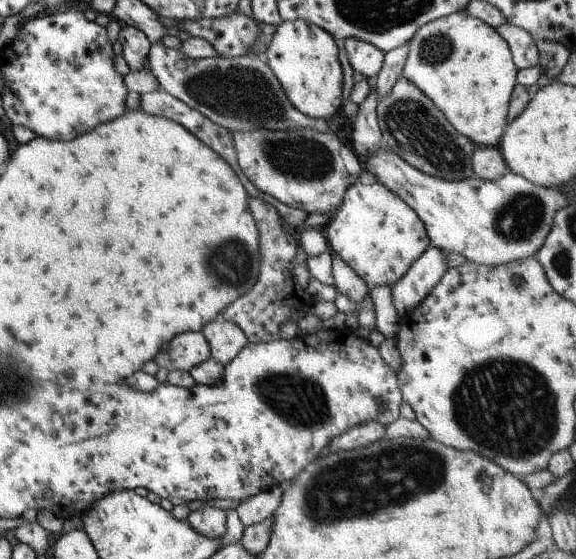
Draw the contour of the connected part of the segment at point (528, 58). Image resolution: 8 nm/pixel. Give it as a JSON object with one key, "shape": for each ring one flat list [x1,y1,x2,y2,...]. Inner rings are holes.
{"shape":[[506,21,495,27,495,30,508,44,512,61,517,70,537,65,539,55,537,54,535,41,528,32]]}

